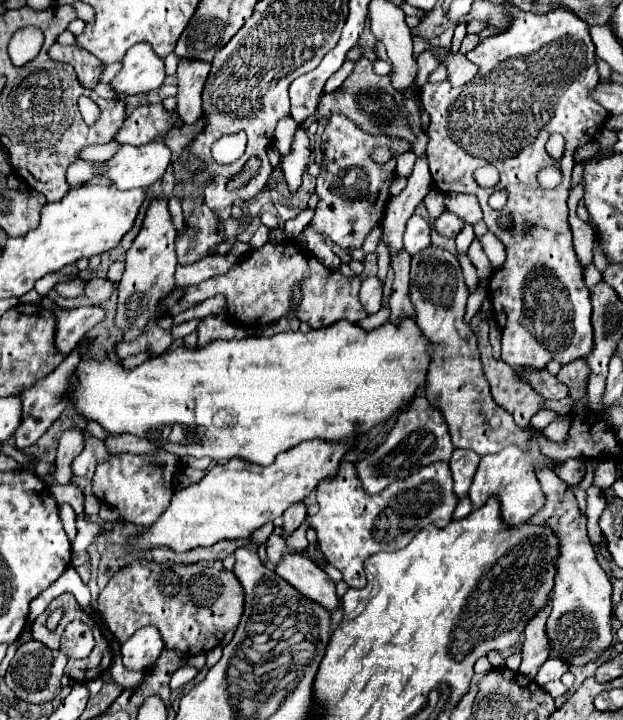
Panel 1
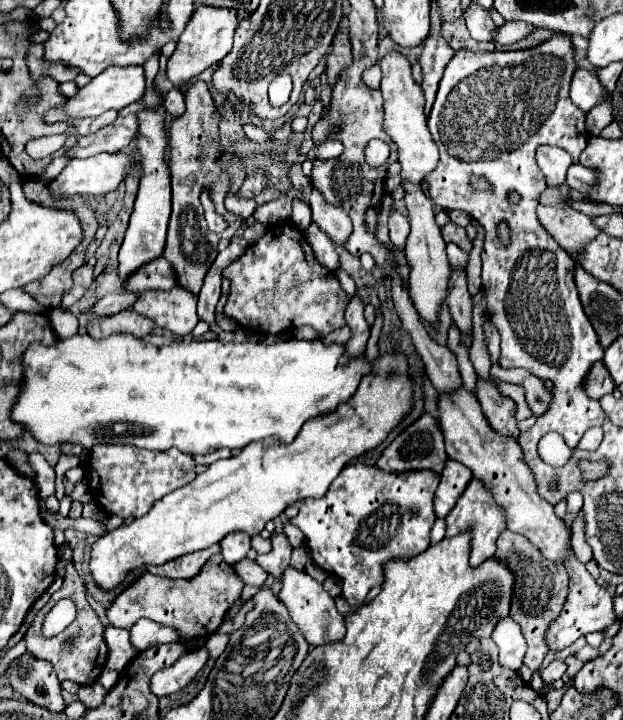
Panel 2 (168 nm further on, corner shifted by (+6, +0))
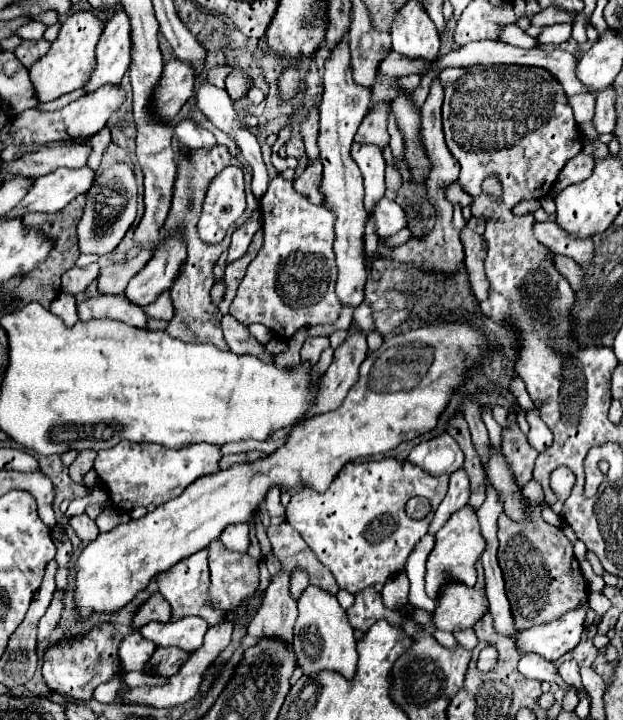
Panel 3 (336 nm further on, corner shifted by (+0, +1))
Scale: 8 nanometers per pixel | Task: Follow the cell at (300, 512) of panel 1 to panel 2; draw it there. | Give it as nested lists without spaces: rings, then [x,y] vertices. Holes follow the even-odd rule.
[[[285,534],[281,536],[271,536],[273,542],[273,550],[269,554],[257,556],[257,564],[275,578],[275,582],[271,584],[271,592],[275,594],[275,598],[279,598],[279,590],[281,590],[281,576],[285,572],[285,568],[289,566],[291,560],[291,544],[287,540]]]

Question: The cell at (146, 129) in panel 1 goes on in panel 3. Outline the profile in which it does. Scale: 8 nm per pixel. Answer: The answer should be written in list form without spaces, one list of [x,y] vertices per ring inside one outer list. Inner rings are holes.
[[[71,143],[63,147],[47,147],[37,153],[27,153],[15,161],[3,161],[5,169],[1,169],[1,175],[5,173],[3,179],[23,175],[23,177],[41,177],[57,167],[73,167],[79,169],[87,165],[87,157],[91,155],[93,147],[85,143]]]

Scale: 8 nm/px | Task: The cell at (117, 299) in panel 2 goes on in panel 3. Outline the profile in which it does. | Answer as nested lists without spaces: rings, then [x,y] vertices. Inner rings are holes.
[[[181,237],[161,239],[153,259],[139,271],[125,289],[125,299],[145,307],[153,303],[163,291],[173,285],[181,265],[185,261],[185,243]]]

